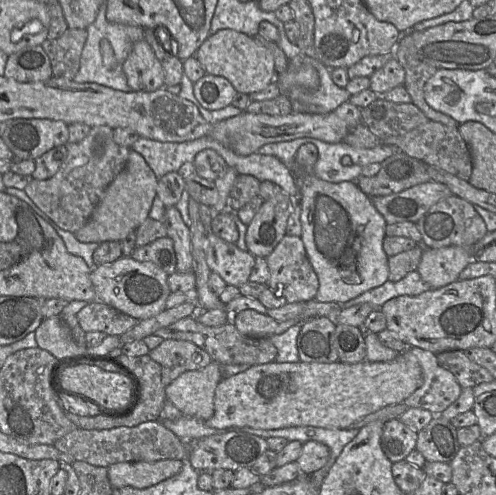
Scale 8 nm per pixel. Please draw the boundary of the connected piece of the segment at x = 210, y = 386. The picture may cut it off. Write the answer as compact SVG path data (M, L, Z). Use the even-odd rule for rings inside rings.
M212 361L203 369L182 373L166 386L166 400L172 402L186 417L206 421L214 414L215 390L221 379L221 366Z

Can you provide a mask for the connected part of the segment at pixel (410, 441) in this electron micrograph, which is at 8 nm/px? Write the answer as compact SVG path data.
M397 418L384 423L380 442L384 454L395 463L405 460L416 448L417 438L418 433Z

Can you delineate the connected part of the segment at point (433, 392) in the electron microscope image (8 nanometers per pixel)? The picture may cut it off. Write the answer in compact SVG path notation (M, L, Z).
M408 347L405 351L418 359L423 383L403 403L408 408L426 409L434 416L439 416L458 399L462 392L461 386L450 371L438 364L436 354L418 347Z

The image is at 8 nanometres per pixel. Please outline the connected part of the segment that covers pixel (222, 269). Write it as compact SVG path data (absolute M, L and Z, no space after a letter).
M210 229L206 242L206 262L210 270L219 274L227 285L240 287L249 281L255 257L250 252L239 249L235 243L224 241Z

